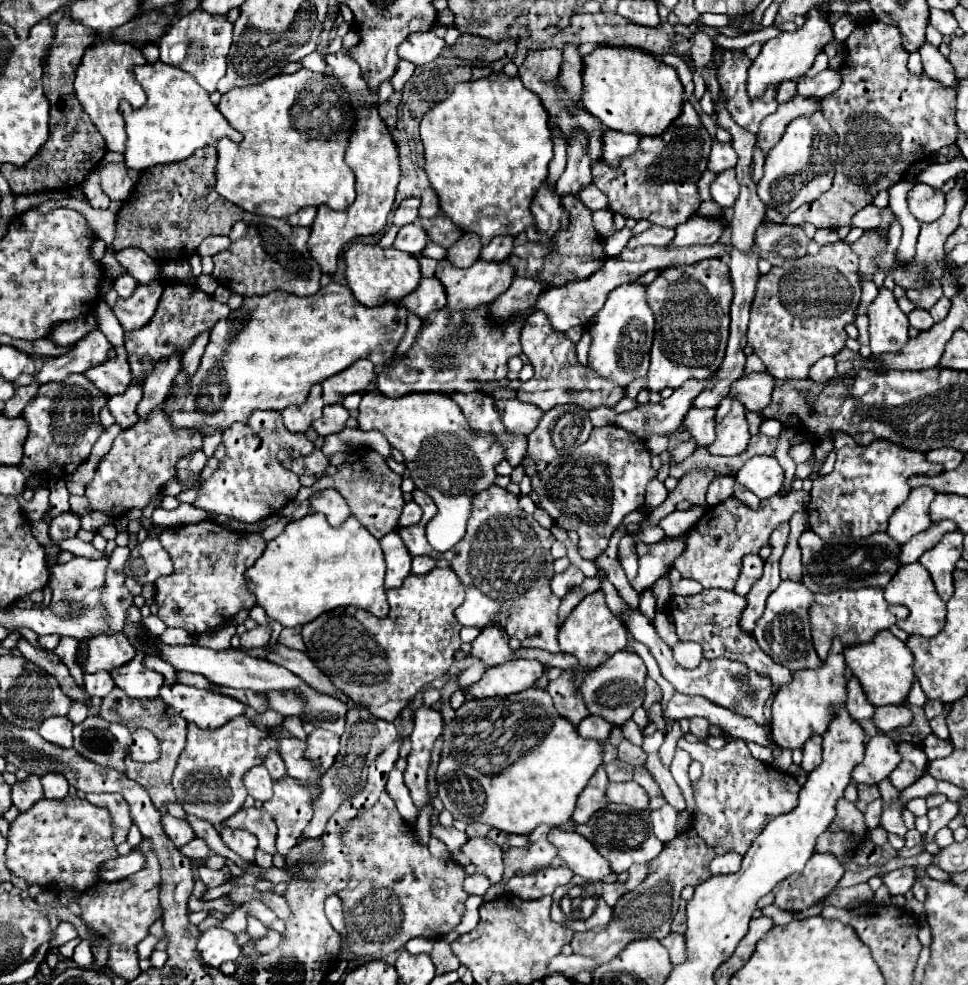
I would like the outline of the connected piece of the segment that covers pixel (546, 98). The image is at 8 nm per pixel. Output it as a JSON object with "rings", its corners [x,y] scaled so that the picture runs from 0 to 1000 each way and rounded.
{"rings":[[[574,49],[545,53],[541,65],[535,71],[535,77],[537,77],[539,85],[558,99],[562,112],[566,114],[566,124],[574,126],[574,130],[579,130],[579,136],[583,138],[585,144],[591,140],[591,134],[595,134],[595,132],[603,134],[607,138],[607,156],[612,158],[612,169],[616,169],[616,164],[622,162],[622,144],[624,144],[626,128],[620,122],[612,120],[603,110],[597,110],[597,104],[593,104],[587,97],[587,93],[583,93],[583,87],[579,85],[579,65],[581,65],[581,61],[583,61],[581,53],[574,51]]]}

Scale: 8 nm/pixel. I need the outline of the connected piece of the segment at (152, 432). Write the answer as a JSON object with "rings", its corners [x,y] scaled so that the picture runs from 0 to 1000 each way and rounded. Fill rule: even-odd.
{"rings":[[[167,410],[155,418],[153,426],[126,437],[116,451],[116,457],[105,465],[99,475],[97,487],[89,493],[89,506],[95,518],[103,518],[116,526],[128,524],[136,516],[149,516],[159,508],[169,491],[182,483],[182,471],[188,463],[194,463],[200,453],[209,457],[209,441],[198,437],[180,439],[174,422],[167,418]]]}

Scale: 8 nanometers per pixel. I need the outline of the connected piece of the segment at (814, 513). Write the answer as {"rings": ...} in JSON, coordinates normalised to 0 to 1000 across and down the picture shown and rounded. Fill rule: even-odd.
{"rings":[[[866,439],[862,445],[862,457],[862,477],[841,487],[835,512],[837,538],[843,540],[849,548],[857,548],[862,544],[893,546],[901,544],[903,540],[915,540],[917,526],[930,512],[936,510],[940,502],[936,487],[946,481],[967,483],[973,479],[973,473],[959,471],[955,461],[940,459],[915,447],[905,447],[897,453],[888,453],[878,443]]]}

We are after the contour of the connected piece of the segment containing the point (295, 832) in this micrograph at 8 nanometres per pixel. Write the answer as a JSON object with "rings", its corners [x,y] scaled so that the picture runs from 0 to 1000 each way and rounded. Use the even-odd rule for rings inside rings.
{"rings":[[[304,790],[283,794],[283,810],[273,814],[273,822],[283,830],[287,839],[285,865],[295,869],[306,859],[312,843],[322,830],[322,810]]]}

